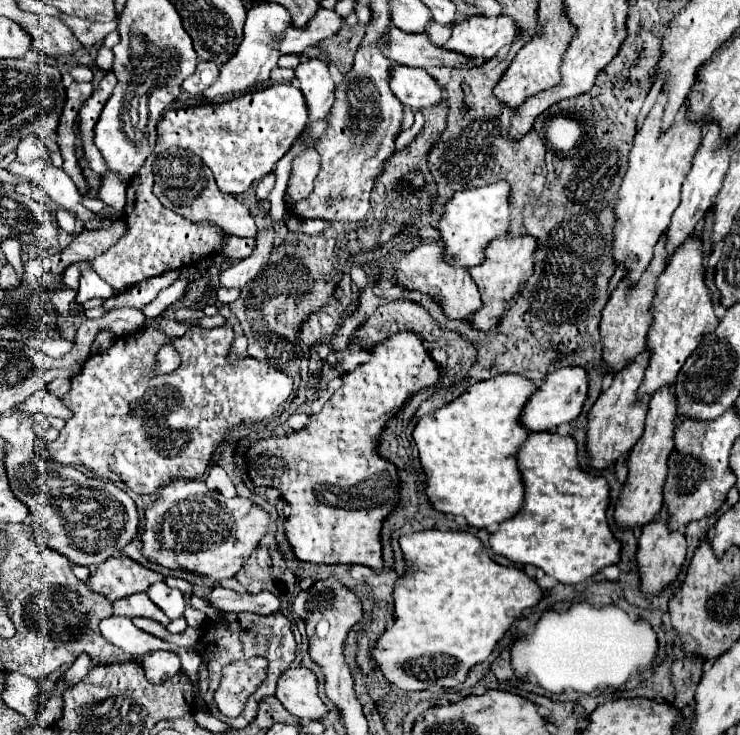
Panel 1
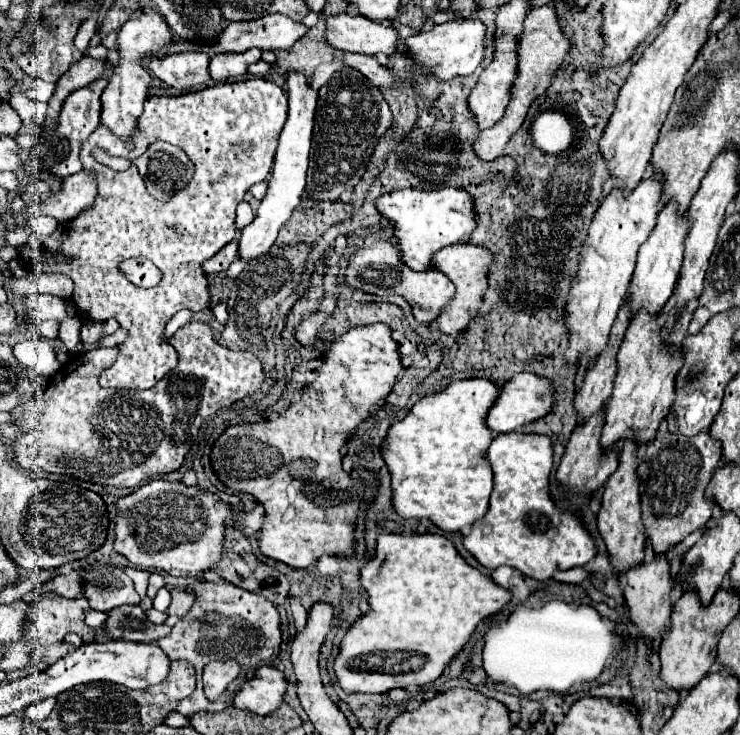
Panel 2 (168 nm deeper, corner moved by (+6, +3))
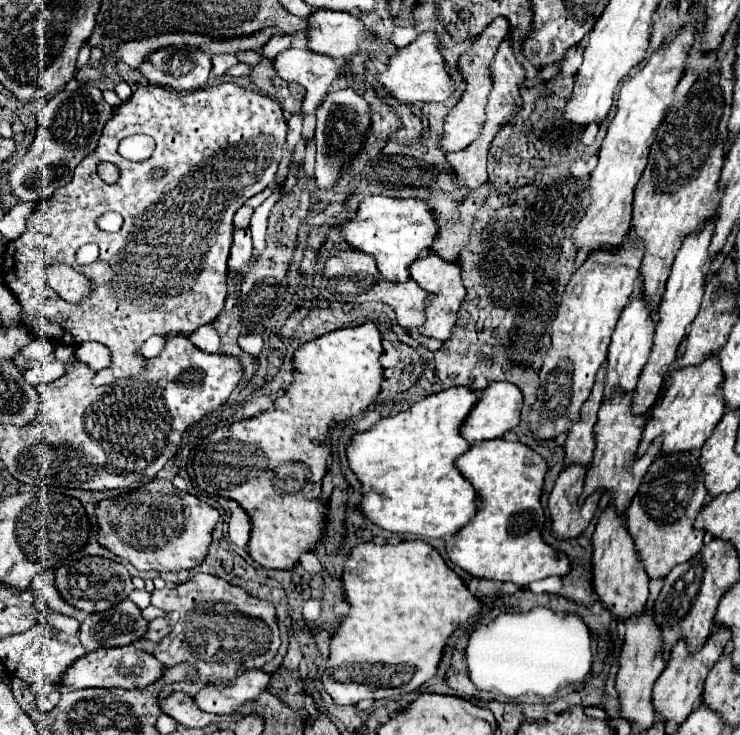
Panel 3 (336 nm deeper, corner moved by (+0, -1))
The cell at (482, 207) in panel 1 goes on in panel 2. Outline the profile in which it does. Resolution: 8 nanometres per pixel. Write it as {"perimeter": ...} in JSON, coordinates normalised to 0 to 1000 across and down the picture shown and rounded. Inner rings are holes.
{"perimeter":[[[596,256],[585,261],[534,259],[528,264],[518,264],[509,272],[509,283],[531,302],[534,324],[542,332],[547,359],[566,370],[582,365],[582,354],[596,337],[631,329],[636,316],[645,310],[642,269],[623,256]]]}

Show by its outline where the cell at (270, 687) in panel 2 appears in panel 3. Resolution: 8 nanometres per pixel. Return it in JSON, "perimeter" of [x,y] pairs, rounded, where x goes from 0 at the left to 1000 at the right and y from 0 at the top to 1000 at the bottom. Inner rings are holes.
{"perimeter":[[[334,912],[328,917],[320,917],[318,925],[301,936],[293,936],[291,931],[280,928],[261,947],[261,952],[277,969],[312,971],[331,952],[342,952],[345,947],[358,941],[361,931],[364,931],[364,917],[358,917],[355,912]]]}

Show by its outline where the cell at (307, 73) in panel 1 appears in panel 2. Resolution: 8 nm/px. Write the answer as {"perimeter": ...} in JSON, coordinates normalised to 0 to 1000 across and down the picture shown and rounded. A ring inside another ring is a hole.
{"perimeter":[[[393,98],[388,103],[388,131],[391,131],[391,161],[380,177],[377,201],[374,201],[369,231],[364,239],[361,264],[353,272],[345,299],[334,310],[328,310],[323,318],[323,351],[331,356],[345,354],[347,348],[358,346],[369,335],[377,310],[393,297],[412,259],[412,239],[418,229],[423,169],[426,169],[426,150],[428,150],[431,131],[428,131],[428,122],[418,114],[418,109],[407,98]]]}

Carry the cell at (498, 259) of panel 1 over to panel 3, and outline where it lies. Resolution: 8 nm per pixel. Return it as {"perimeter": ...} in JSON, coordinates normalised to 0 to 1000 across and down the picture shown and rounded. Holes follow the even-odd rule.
{"perimeter":[[[577,346],[577,348],[566,351],[566,356],[558,356],[553,362],[553,378],[561,381],[574,397],[585,400],[582,411],[574,414],[574,441],[566,446],[566,454],[574,460],[591,460],[591,463],[601,465],[607,460],[607,454],[612,452],[618,422],[628,405],[628,392],[623,384],[623,365],[612,356],[596,354],[588,346]]]}

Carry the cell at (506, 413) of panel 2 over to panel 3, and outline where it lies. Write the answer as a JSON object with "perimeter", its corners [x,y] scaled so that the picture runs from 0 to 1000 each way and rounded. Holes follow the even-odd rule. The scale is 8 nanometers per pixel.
{"perimeter":[[[661,520],[653,531],[650,531],[650,541],[645,544],[645,550],[636,555],[636,561],[631,563],[628,574],[620,582],[620,590],[626,590],[626,596],[634,604],[645,604],[653,599],[666,599],[666,596],[677,596],[682,588],[688,588],[693,580],[701,577],[701,563],[704,563],[704,531],[691,522],[691,520]]]}

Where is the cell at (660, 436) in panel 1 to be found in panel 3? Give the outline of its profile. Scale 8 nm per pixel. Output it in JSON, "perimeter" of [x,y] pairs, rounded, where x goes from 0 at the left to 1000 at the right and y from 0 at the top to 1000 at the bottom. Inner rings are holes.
{"perimeter":[[[820,688],[820,694],[812,699],[799,737],[801,737],[801,805],[809,811],[809,816],[818,822],[828,841],[850,844],[855,838],[864,838],[877,814],[877,786],[874,781],[869,781],[869,770],[864,770],[864,759],[858,754],[853,729],[847,727],[845,705],[836,702],[828,688]]]}

